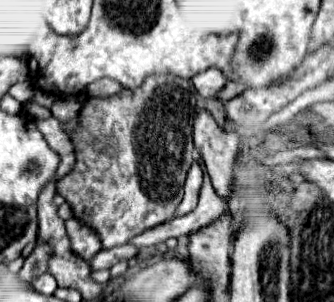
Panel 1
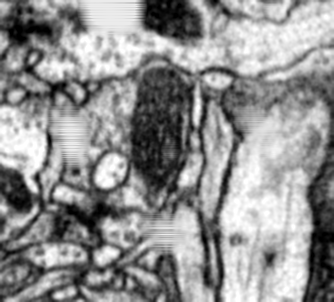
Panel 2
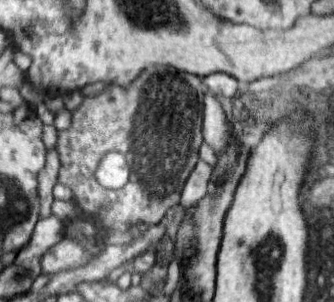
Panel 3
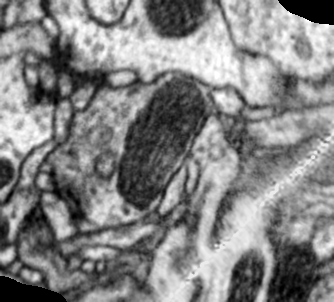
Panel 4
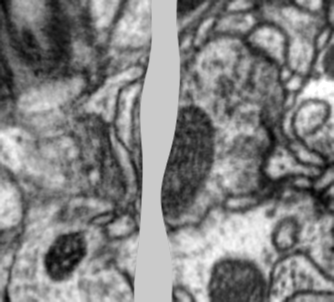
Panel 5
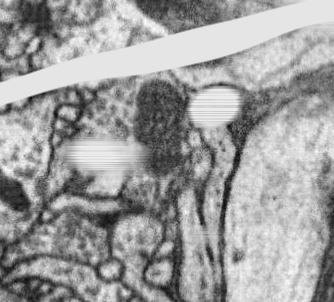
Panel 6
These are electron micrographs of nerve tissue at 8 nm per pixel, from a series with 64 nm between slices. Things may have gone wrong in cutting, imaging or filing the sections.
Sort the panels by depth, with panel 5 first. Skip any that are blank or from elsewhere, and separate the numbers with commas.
5, 1, 4, 3, 2, 6

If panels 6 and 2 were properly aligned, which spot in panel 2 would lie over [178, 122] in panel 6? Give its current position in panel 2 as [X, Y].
[175, 109]

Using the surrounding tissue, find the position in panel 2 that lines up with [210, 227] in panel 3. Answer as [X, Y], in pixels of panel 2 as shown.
[209, 226]

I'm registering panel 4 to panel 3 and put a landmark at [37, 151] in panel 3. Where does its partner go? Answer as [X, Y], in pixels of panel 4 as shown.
[44, 127]

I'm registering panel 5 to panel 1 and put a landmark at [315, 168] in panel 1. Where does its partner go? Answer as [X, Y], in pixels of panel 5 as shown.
[12, 150]

